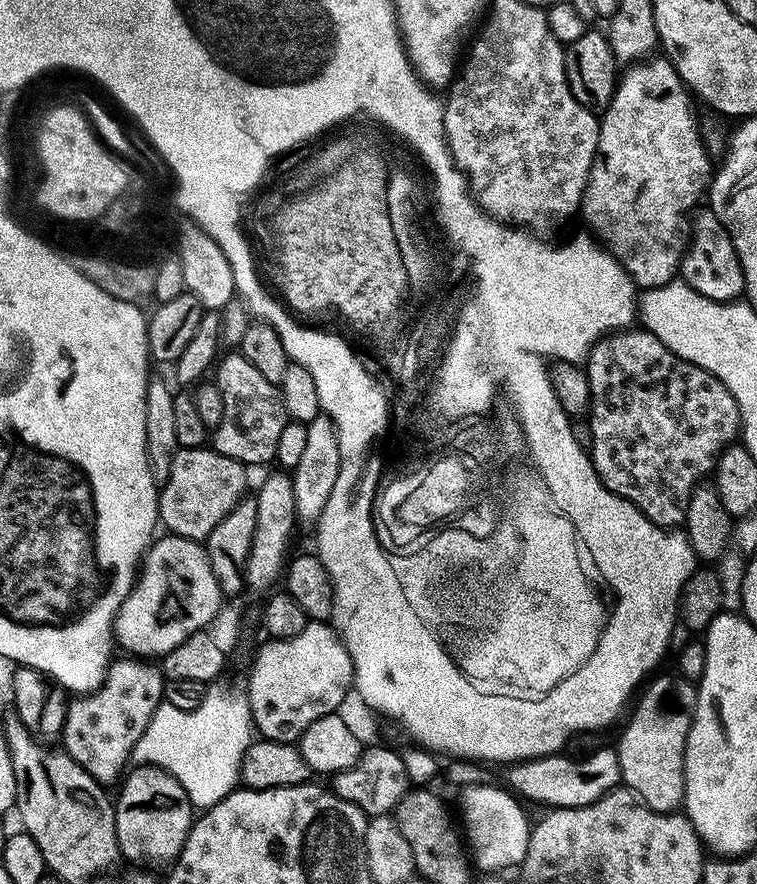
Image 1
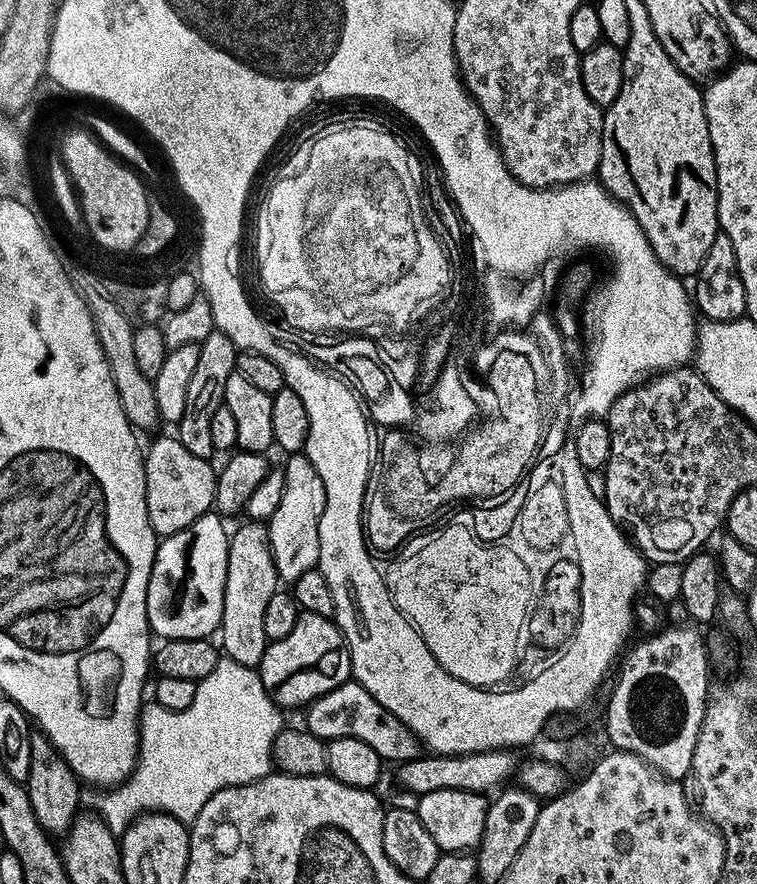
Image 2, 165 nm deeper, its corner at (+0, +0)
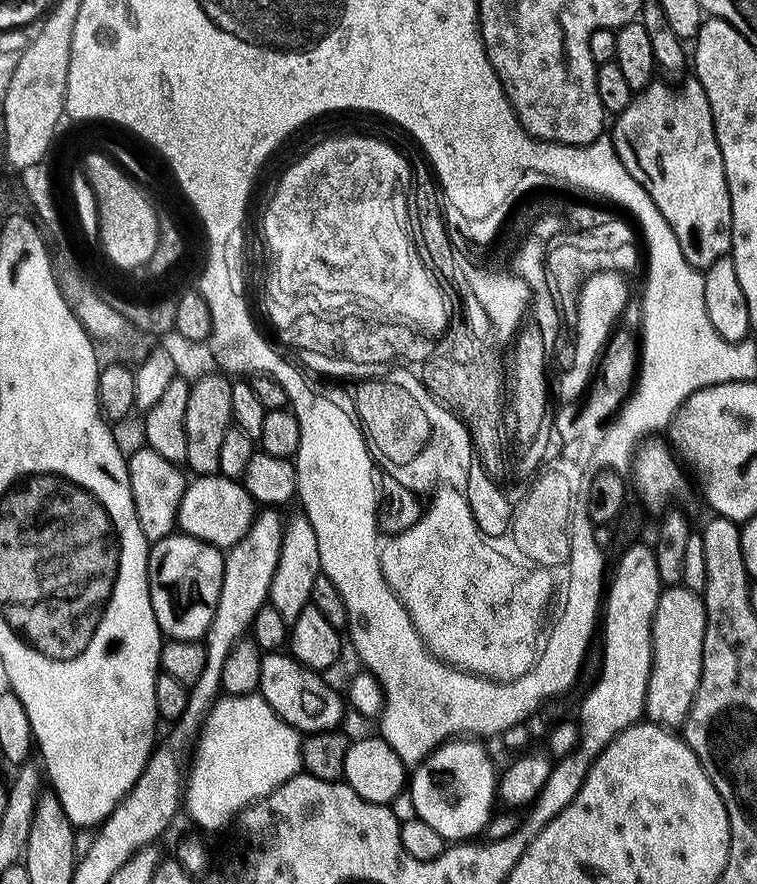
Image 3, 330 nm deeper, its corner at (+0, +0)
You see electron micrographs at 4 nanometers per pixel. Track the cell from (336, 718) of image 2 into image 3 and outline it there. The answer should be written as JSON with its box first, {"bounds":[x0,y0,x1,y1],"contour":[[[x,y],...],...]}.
{"bounds":[258,651,346,734],"contour":[[[287,651],[261,655],[261,680],[258,695],[268,703],[291,728],[301,734],[334,732],[341,727],[346,712],[346,700],[323,680],[321,673],[298,662]]]}

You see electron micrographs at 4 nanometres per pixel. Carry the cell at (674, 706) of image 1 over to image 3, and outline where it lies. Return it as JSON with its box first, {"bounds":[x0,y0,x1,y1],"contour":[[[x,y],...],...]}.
{"bounds":[644,586,706,729],"contour":[[[683,586],[665,587],[652,619],[652,669],[646,690],[644,716],[663,728],[679,729],[692,705],[702,674],[702,642],[706,610],[701,593]]]}

